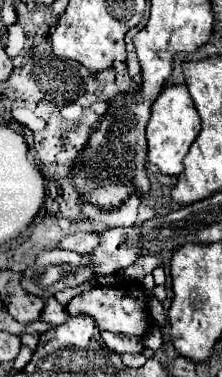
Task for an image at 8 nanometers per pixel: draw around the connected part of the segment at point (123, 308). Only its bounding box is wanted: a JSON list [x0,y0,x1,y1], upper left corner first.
[65,286,147,334]

